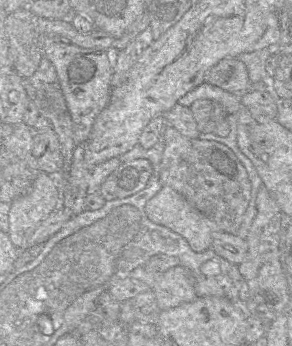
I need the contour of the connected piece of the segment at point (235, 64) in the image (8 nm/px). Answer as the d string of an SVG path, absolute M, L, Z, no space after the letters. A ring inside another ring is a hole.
M239 58L219 61L206 73L205 83L238 95L245 94L252 87L247 67Z

